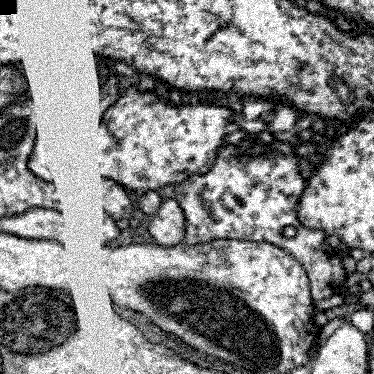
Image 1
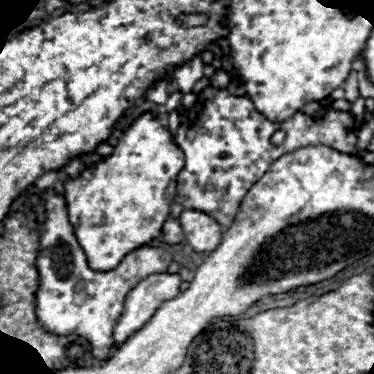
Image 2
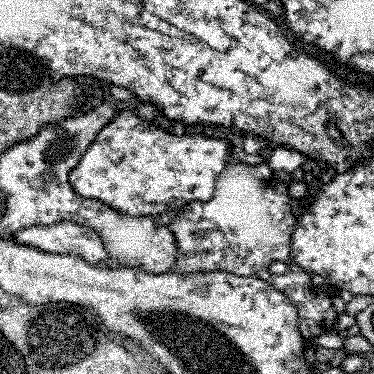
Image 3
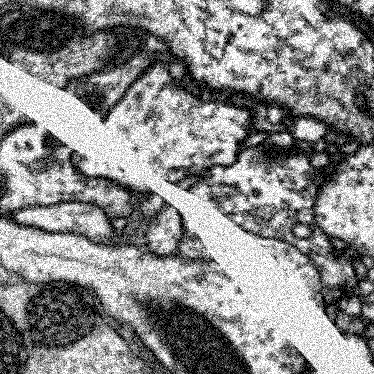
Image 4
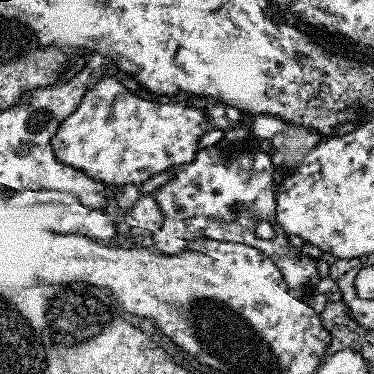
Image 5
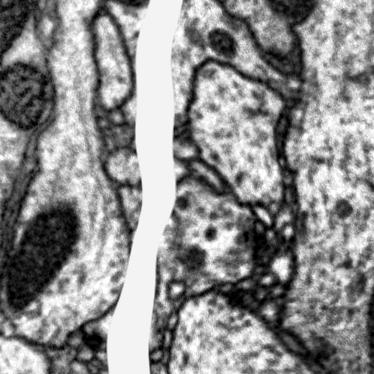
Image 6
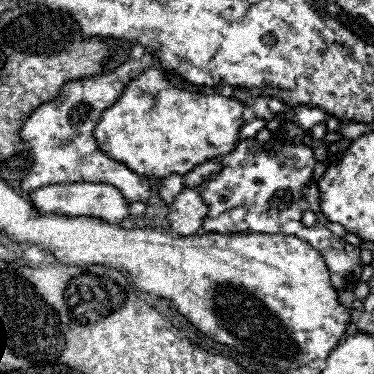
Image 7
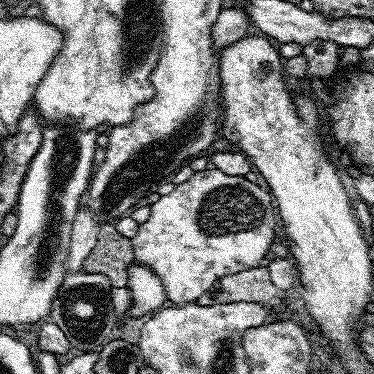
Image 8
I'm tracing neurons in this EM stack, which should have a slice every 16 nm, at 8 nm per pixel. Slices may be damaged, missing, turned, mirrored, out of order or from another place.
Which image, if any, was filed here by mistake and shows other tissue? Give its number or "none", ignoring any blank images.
8

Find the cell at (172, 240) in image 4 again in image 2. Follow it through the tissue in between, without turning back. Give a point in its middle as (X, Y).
(202, 232)

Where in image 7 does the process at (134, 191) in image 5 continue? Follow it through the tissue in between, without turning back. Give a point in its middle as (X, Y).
(172, 186)

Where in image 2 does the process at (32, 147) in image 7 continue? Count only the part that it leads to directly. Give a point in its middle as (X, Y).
(72, 298)

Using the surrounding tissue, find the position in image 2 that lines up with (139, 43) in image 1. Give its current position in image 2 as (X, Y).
(33, 153)

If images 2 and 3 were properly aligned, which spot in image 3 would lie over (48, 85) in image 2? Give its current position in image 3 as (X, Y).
(202, 44)

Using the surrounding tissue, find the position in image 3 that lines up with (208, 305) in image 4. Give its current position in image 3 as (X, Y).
(213, 313)

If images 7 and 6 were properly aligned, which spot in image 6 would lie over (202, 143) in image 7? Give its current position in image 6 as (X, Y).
(237, 170)

